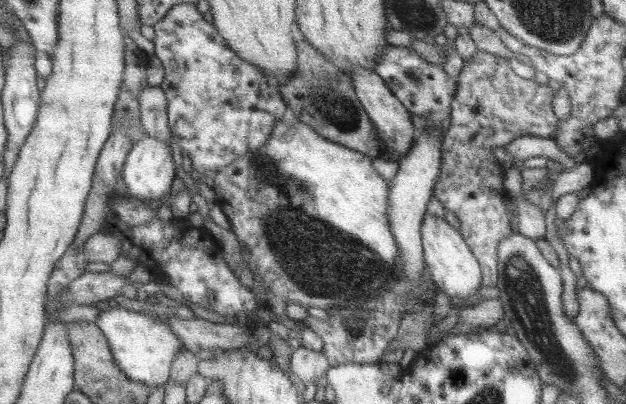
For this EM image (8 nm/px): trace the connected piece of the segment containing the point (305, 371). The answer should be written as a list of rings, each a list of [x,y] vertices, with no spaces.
[[[303,346],[293,351],[289,369],[303,384],[316,383],[325,377],[330,369],[328,359],[322,351],[315,351]]]

